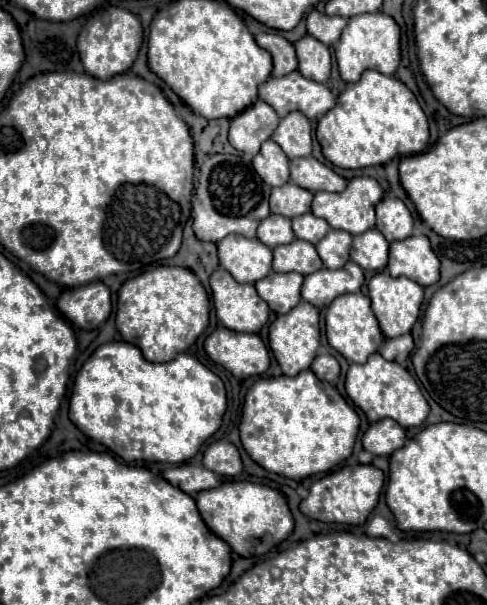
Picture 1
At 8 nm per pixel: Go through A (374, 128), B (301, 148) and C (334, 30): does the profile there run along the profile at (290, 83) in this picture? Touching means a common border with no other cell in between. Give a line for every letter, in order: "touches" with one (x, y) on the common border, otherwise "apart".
A: touches (329, 110)
B: touches (299, 112)
C: apart

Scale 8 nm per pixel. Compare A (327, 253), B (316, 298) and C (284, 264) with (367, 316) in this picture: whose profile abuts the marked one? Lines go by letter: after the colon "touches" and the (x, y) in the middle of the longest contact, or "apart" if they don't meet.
A: apart
B: touches (343, 294)
C: apart

